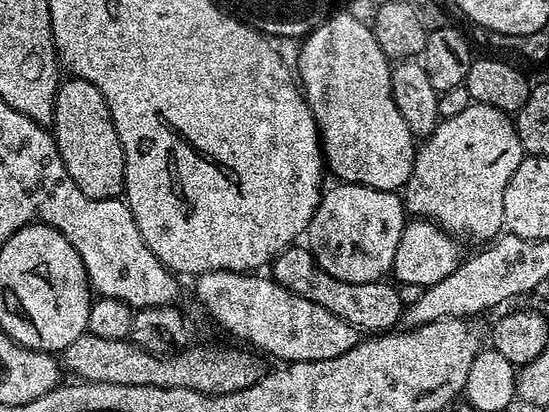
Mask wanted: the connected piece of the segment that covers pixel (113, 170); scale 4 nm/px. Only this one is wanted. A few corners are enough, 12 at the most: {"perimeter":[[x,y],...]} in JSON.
{"perimeter":[[57,89],[53,141],[87,198],[123,194],[125,157],[100,89]]}

